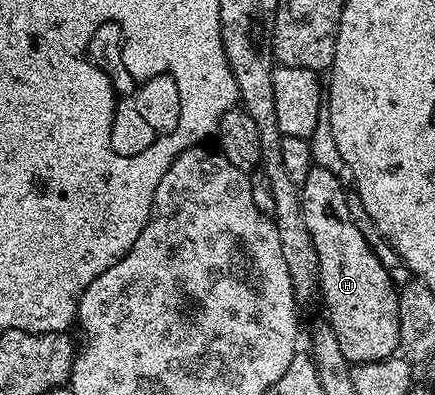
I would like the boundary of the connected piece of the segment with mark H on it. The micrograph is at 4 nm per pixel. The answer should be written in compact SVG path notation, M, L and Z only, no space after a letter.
M312 164L309 175L305 175L299 190L301 195L301 211L305 211L305 227L309 227L309 235L313 235L313 247L317 247L319 260L319 287L321 301L327 304L326 320L331 322L337 335L337 343L341 343L341 351L345 359L354 364L380 361L392 356L399 347L399 316L397 315L396 282L391 282L383 261L371 250L365 234L359 230L355 217L351 214L351 205L347 202L347 193L343 190L340 174Z

